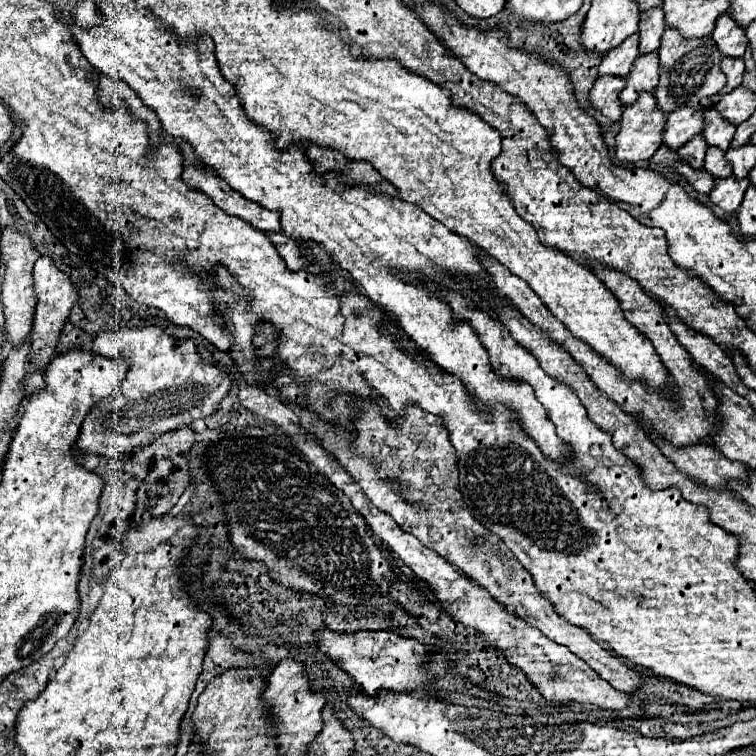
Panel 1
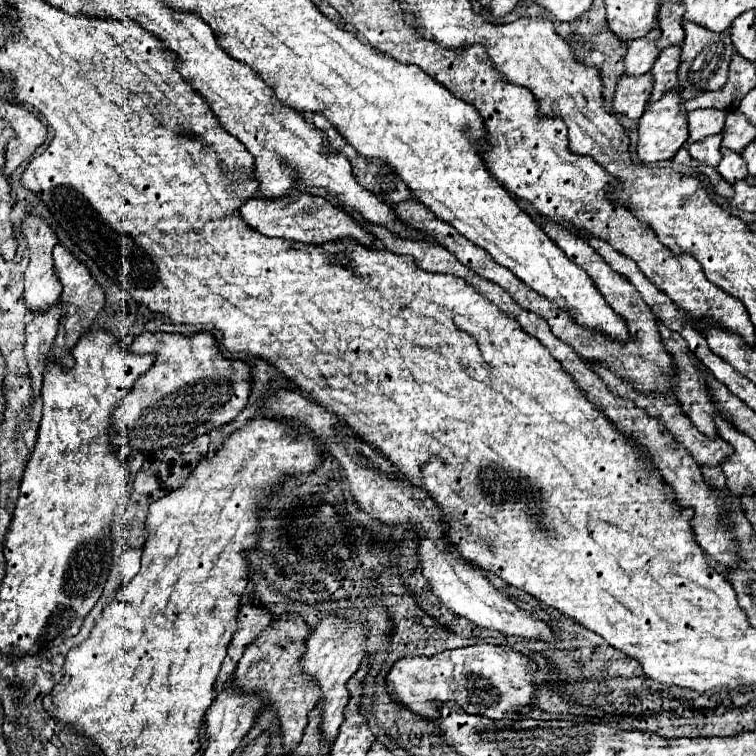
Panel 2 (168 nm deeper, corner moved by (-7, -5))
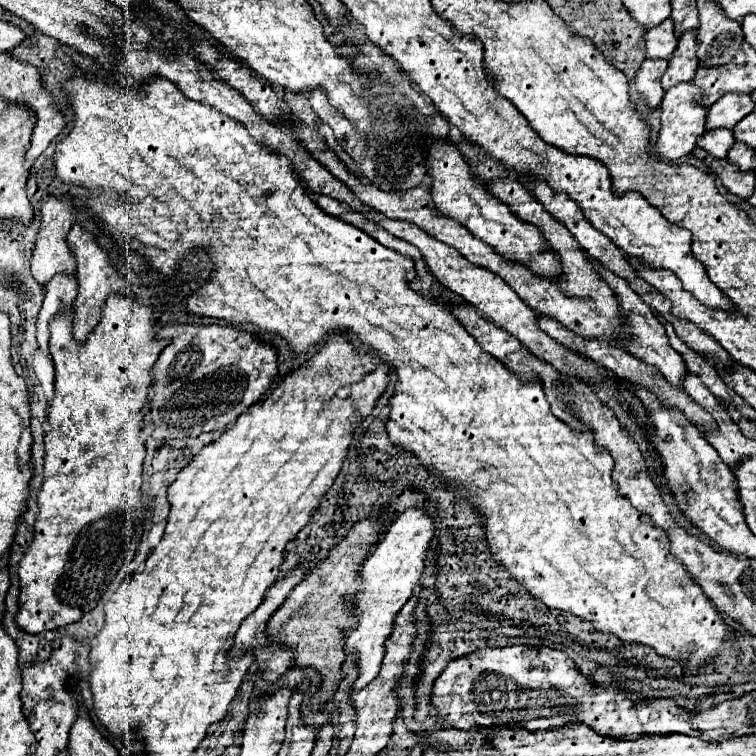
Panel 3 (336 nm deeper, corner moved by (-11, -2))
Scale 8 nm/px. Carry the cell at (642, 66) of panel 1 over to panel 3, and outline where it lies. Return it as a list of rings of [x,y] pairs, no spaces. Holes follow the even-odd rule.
[[[684,32],[680,36],[678,48],[670,58],[668,70],[662,78],[662,88],[668,90],[678,82],[692,82],[694,74],[698,68],[698,60],[696,60],[696,32]]]

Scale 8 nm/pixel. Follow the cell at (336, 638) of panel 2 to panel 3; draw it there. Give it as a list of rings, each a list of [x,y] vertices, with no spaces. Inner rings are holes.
[[[412,506],[412,508],[404,510],[396,518],[396,522],[392,522],[392,526],[388,528],[386,536],[376,546],[374,554],[364,562],[364,566],[362,566],[364,580],[360,582],[364,586],[364,592],[356,594],[356,612],[358,612],[360,620],[358,620],[358,626],[346,630],[346,640],[344,640],[346,654],[356,654],[358,656],[358,680],[356,680],[352,692],[358,692],[360,688],[364,688],[378,674],[382,658],[384,658],[384,640],[388,640],[388,636],[392,634],[392,628],[394,628],[394,622],[396,622],[396,614],[406,604],[406,600],[412,596],[412,590],[416,588],[416,584],[418,584],[418,580],[420,580],[420,576],[424,572],[424,558],[426,558],[426,552],[430,548],[430,540],[434,538],[434,530],[436,530],[436,526],[428,518],[426,510]]]

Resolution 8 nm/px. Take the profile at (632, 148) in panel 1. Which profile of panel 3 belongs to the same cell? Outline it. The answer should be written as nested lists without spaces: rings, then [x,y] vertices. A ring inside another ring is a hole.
[[[682,82],[672,86],[662,100],[662,130],[658,136],[658,154],[664,160],[678,160],[688,156],[696,148],[696,140],[706,132],[708,108],[702,102],[702,88],[696,88],[692,82]]]

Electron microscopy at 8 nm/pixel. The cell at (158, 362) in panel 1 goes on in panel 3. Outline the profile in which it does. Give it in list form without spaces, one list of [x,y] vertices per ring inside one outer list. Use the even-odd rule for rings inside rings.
[[[176,324],[164,326],[158,332],[160,338],[168,336],[170,344],[162,350],[152,374],[154,374],[154,438],[172,440],[198,436],[202,432],[224,430],[232,424],[240,414],[248,412],[248,408],[260,400],[260,396],[270,388],[274,378],[278,376],[278,352],[274,346],[258,340],[246,330],[238,330],[232,326],[218,324]]]

